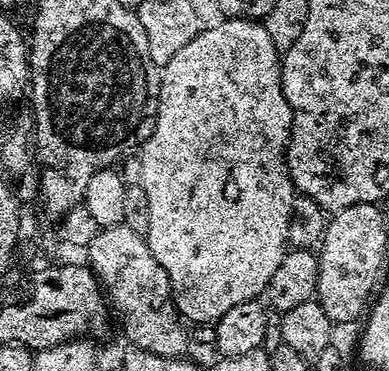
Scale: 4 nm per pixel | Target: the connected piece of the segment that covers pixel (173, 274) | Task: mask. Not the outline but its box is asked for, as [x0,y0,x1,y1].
[139,16,294,324]

